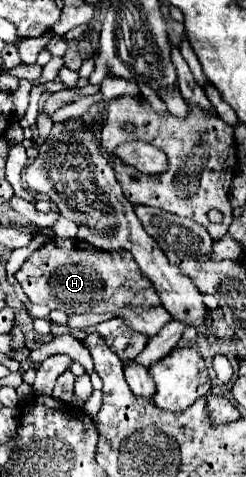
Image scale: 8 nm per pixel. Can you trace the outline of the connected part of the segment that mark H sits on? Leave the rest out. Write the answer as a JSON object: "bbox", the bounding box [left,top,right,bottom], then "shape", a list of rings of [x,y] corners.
{"bbox":[16,239,172,337],"shape":[[[50,239],[22,265],[16,273],[26,297],[36,305],[100,305],[106,311],[122,317],[124,323],[148,337],[160,331],[172,317],[160,305],[156,289],[146,281],[130,253],[110,255],[80,239]]]}

